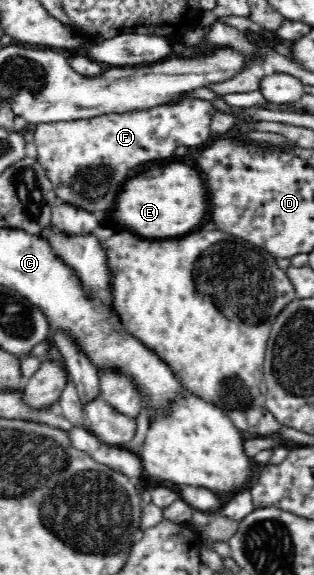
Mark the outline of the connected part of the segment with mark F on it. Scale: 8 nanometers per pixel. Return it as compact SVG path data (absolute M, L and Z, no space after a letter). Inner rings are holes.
M185 97L174 104L155 105L151 109L37 124L36 158L55 186L58 201L94 214L107 213L113 207L111 199L115 199L117 189L121 189L127 177L137 173L139 165L171 159L171 153L180 145L189 148L208 144L215 137L211 132L215 112L209 100Z

